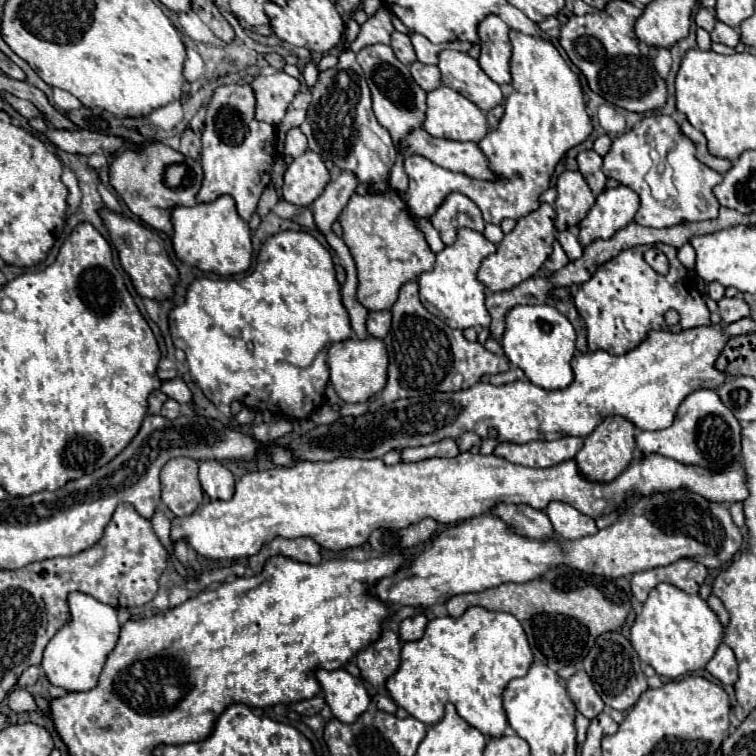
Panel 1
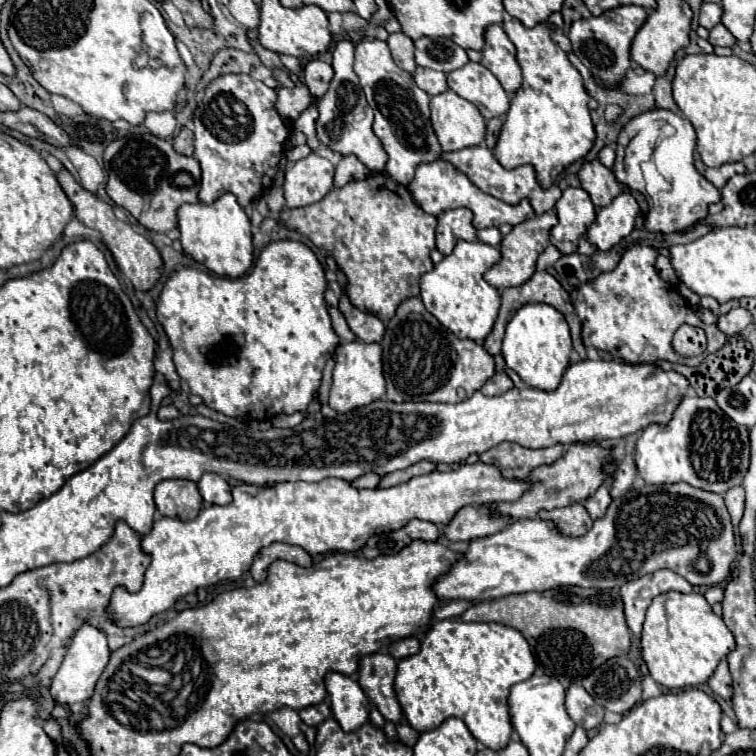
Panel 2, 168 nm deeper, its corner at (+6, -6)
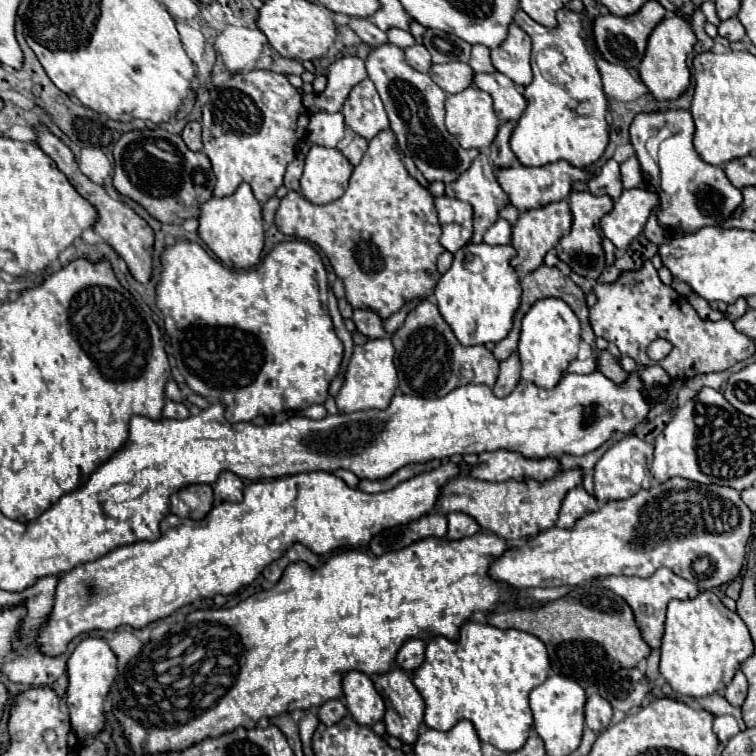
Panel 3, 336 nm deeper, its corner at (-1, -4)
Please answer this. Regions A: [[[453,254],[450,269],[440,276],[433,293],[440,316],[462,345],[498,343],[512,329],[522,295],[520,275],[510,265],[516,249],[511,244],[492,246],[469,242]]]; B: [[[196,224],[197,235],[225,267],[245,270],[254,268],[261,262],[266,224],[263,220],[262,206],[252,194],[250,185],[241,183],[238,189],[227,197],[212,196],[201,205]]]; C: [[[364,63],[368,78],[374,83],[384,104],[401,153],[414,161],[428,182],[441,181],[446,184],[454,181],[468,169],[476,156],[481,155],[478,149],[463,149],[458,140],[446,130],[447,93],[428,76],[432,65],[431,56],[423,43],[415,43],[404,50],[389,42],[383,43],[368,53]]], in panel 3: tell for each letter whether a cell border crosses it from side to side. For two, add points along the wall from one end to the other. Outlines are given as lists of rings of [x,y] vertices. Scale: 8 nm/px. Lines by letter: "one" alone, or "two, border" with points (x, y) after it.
A: one
B: one
C: two, border (403, 50), (405, 61), (413, 68), (427, 74)

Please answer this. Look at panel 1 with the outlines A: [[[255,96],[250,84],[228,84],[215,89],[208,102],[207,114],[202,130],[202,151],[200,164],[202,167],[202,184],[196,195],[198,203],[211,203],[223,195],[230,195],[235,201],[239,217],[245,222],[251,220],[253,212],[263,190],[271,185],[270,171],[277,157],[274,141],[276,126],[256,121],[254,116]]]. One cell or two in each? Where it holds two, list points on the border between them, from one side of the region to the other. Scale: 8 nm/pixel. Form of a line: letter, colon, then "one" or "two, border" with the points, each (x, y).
A: one

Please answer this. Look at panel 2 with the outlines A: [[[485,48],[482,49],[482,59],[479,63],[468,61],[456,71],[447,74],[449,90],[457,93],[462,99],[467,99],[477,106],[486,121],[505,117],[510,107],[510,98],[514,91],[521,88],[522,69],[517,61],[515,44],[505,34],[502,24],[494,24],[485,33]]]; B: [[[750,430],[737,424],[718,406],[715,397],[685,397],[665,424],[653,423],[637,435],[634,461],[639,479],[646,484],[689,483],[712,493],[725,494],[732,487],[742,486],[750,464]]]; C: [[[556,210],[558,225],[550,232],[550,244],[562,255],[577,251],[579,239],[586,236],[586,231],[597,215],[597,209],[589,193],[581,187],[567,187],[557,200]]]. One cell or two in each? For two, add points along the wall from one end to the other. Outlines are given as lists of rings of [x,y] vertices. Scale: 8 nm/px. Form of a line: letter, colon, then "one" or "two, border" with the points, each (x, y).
A: two, border (479, 62), (496, 78), (510, 95)
B: one
C: one

